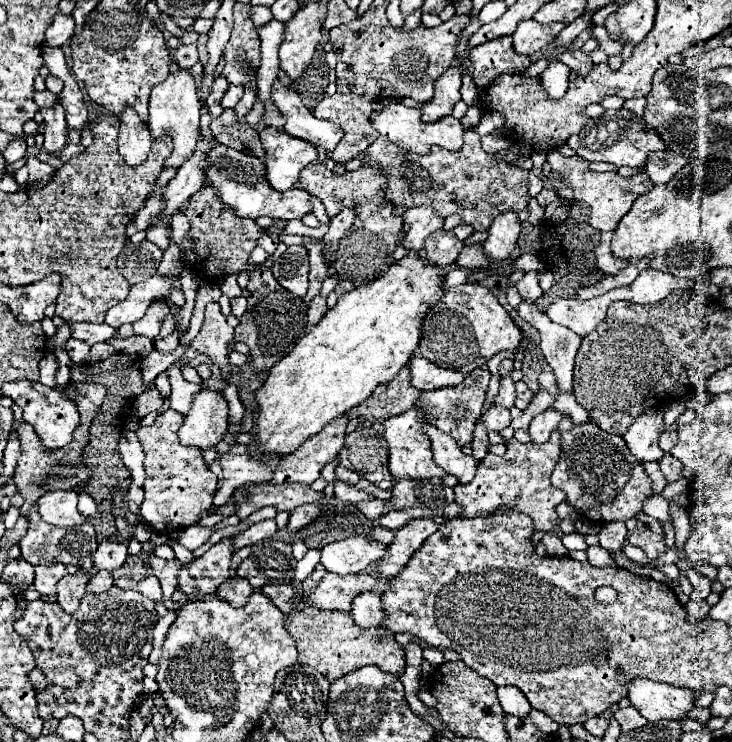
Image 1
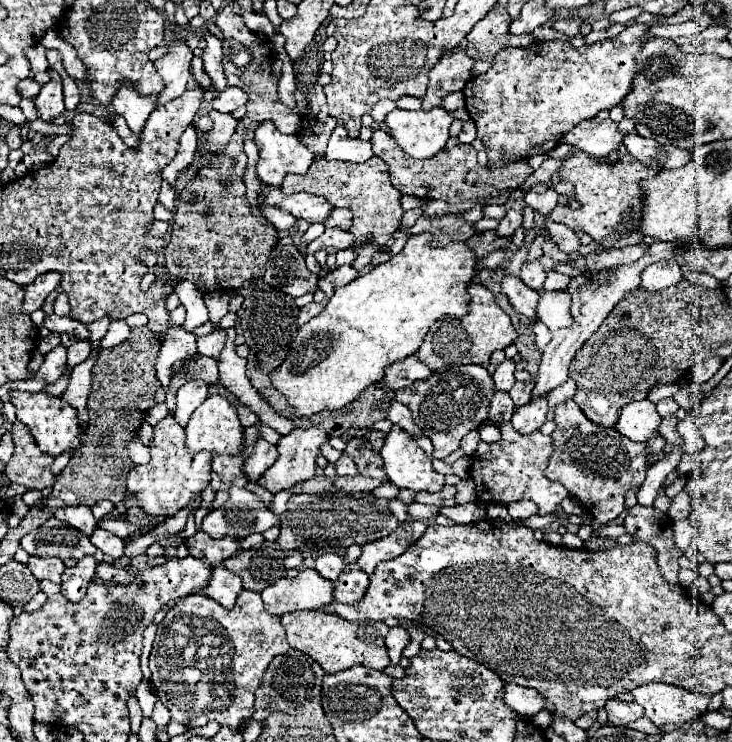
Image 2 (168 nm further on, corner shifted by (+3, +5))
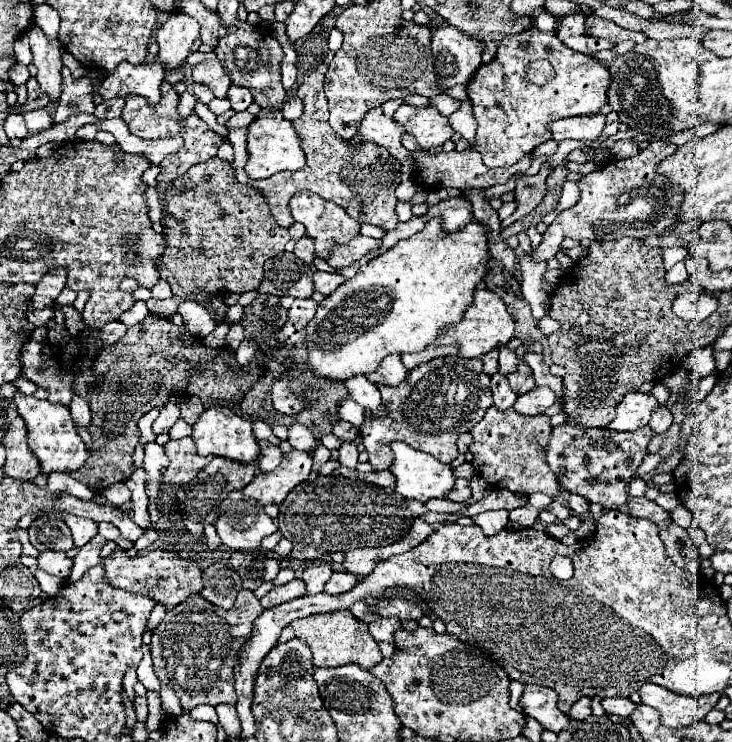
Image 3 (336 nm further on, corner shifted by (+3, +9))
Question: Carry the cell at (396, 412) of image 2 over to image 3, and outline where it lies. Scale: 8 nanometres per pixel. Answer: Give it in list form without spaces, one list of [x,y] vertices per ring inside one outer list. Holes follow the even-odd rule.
[[[355,375],[343,381],[343,385],[347,387],[349,395],[367,411],[375,413],[375,415],[383,415],[385,407],[381,403],[381,393],[377,391],[377,387],[363,375]]]

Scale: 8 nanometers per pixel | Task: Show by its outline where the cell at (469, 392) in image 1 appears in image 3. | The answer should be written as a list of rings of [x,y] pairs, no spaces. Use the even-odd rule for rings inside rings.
[[[437,357],[409,371],[397,387],[377,385],[389,413],[385,417],[375,417],[371,411],[365,411],[365,421],[359,427],[373,469],[379,471],[391,467],[395,455],[389,445],[393,441],[405,441],[413,449],[437,457],[441,463],[451,463],[459,455],[457,437],[471,431],[485,415],[487,407],[493,405],[489,383],[491,377],[485,375],[481,359]]]

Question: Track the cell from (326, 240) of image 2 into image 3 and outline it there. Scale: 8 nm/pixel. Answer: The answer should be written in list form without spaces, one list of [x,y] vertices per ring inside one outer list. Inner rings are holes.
[[[357,235],[357,239],[351,239],[349,243],[345,243],[345,247],[337,247],[337,251],[333,251],[333,255],[327,263],[331,267],[339,267],[339,269],[349,267],[349,265],[357,263],[361,257],[365,257],[369,251],[373,251],[377,247],[381,247],[381,241]]]

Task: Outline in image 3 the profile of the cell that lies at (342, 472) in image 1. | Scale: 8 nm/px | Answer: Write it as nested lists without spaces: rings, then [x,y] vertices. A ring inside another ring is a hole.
[[[353,441],[351,443],[341,443],[341,447],[339,447],[339,461],[341,461],[341,465],[345,465],[349,469],[355,469],[357,455],[359,455],[359,451],[357,451]]]

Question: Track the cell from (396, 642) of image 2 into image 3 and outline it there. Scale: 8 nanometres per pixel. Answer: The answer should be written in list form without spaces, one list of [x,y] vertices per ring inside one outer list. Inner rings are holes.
[[[377,617],[375,621],[369,623],[369,631],[371,631],[373,639],[385,641],[385,643],[391,643],[393,631],[397,627],[401,627],[401,619],[397,619],[397,617]]]

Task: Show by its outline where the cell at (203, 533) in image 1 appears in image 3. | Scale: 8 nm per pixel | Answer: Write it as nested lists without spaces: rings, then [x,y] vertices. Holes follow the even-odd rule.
[[[241,491],[229,493],[229,499],[221,503],[221,511],[215,529],[223,545],[233,551],[259,551],[261,539],[277,531],[275,521],[265,515],[261,503],[245,499]]]

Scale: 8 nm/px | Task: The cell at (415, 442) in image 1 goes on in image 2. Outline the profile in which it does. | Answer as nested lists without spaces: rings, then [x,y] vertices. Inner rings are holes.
[[[393,425],[381,447],[381,457],[385,461],[385,473],[397,487],[407,487],[413,491],[439,491],[443,475],[431,467],[431,459],[417,445],[413,435],[409,435],[399,425]]]

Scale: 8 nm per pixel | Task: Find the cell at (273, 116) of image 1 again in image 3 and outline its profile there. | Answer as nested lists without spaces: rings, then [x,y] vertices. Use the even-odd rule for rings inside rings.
[[[241,23],[219,37],[215,55],[221,61],[223,69],[229,73],[233,85],[247,87],[253,93],[257,105],[261,105],[263,109],[275,109],[285,103],[285,89],[281,85],[283,49],[273,35],[269,35],[267,31],[261,33],[259,27],[251,23]]]

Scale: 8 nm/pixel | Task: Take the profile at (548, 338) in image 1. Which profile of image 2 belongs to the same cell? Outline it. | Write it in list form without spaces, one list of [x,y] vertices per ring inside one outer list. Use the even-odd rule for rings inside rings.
[[[505,275],[501,289],[517,313],[525,315],[529,321],[537,321],[537,309],[535,309],[539,303],[537,291],[529,289],[519,277],[513,275]]]

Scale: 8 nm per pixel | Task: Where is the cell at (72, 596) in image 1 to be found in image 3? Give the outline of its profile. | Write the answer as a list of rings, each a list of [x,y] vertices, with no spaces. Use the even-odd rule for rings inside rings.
[[[95,535],[89,543],[85,543],[83,547],[79,547],[79,553],[75,555],[75,565],[73,565],[73,571],[71,571],[71,575],[67,577],[67,581],[69,583],[73,583],[73,581],[77,581],[77,579],[81,579],[91,567],[95,567],[95,565],[99,565],[101,563],[101,557],[99,557],[99,551],[101,551],[101,547],[107,543],[107,539],[105,537],[101,537],[101,535]]]

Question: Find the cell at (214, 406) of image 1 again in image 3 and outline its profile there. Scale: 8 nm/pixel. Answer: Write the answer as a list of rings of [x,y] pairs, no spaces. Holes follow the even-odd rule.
[[[211,407],[207,411],[203,411],[203,415],[199,417],[199,421],[193,425],[193,439],[197,443],[197,451],[207,457],[207,455],[215,455],[215,457],[225,457],[225,459],[233,459],[237,463],[257,463],[257,459],[261,457],[261,449],[259,443],[253,435],[253,427],[249,421],[245,421],[243,417],[239,417],[235,411],[231,411],[229,407]]]

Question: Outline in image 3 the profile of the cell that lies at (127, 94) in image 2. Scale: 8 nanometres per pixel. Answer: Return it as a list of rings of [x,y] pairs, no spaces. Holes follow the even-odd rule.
[[[123,61],[113,75],[109,75],[101,87],[99,87],[99,95],[103,99],[111,99],[111,97],[125,97],[129,93],[135,95],[143,95],[149,103],[157,103],[159,99],[159,85],[165,79],[165,65],[159,61],[153,63],[141,63],[141,65],[131,65],[127,61]]]

